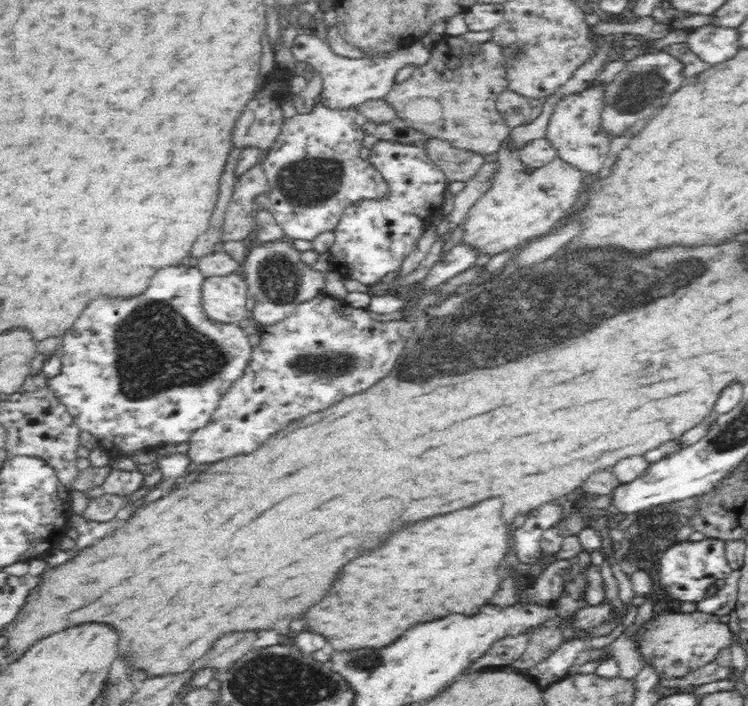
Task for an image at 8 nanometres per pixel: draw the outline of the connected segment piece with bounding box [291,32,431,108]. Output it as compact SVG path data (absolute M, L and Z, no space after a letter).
M323 33L303 34L294 40L294 50L291 56L299 63L307 63L310 68L317 69L323 80L322 96L329 100L331 107L358 107L366 102L385 99L392 92L396 76L400 70L408 66L420 67L429 62L431 50L424 42L424 37L411 41L407 46L397 46L389 49L384 56L372 58L350 59L334 54L324 43Z

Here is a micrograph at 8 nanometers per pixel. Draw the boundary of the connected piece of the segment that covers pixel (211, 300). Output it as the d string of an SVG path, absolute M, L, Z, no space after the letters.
M241 273L205 278L201 284L201 308L213 323L238 325L242 320L252 318L246 309L248 294L249 288Z

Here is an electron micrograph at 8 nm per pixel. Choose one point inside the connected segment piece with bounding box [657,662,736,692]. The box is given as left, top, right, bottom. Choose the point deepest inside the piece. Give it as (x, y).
(713, 672)

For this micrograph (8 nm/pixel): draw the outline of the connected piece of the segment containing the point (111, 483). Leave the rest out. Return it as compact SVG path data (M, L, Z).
M112 468L103 484L86 493L86 500L94 500L102 494L130 495L140 486L144 476L137 471L126 472L120 468Z

